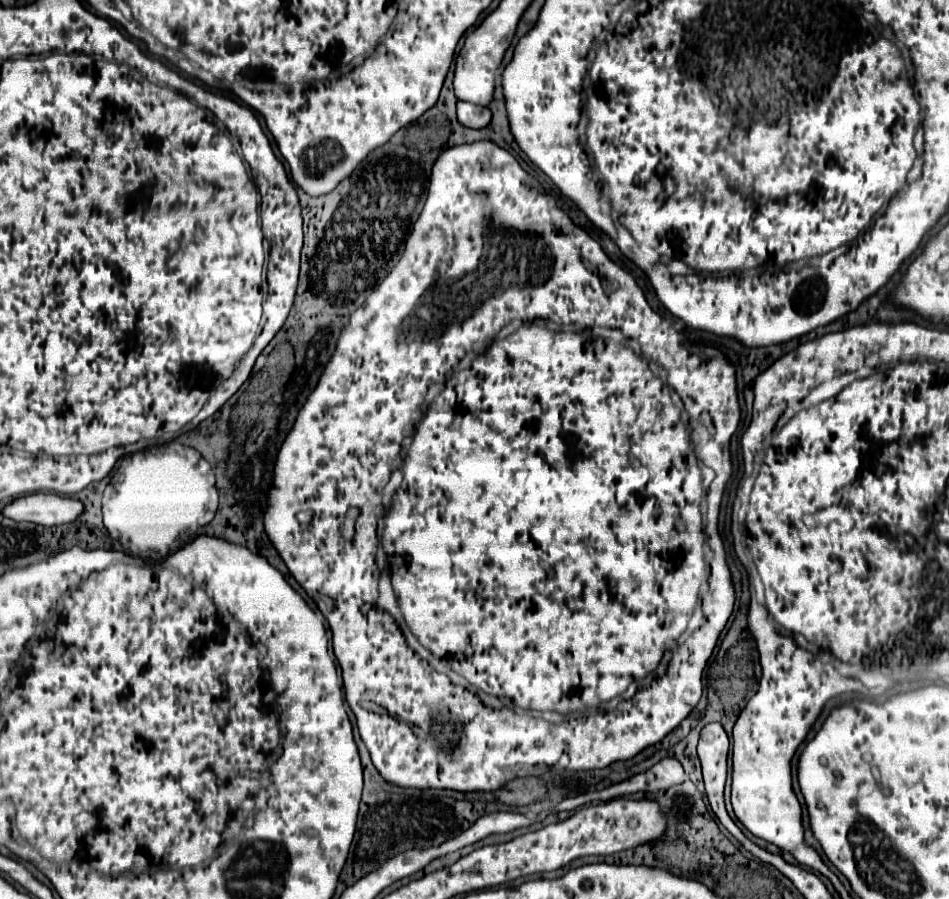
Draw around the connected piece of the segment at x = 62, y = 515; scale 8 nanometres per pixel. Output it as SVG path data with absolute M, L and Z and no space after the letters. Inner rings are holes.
M27 494L1 508L1 514L17 522L35 522L41 526L55 526L73 522L83 512L83 504L73 498L57 494Z

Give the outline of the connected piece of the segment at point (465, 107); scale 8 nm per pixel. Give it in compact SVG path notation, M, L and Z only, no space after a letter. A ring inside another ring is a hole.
M457 102L457 120L467 128L485 128L491 122L491 112L483 106Z

